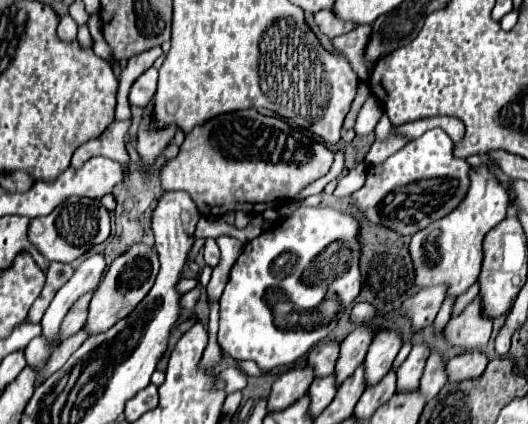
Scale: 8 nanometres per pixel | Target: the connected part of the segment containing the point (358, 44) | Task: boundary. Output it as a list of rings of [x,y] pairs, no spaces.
[[[356,26],[354,30],[350,30],[348,34],[342,34],[338,38],[332,40],[332,46],[338,54],[346,56],[350,64],[354,64],[354,70],[358,72],[358,76],[366,82],[370,76],[370,70],[372,70],[372,64],[366,64],[364,58],[362,58],[362,52],[366,48],[366,42],[368,42],[368,36],[370,36],[370,26]]]

